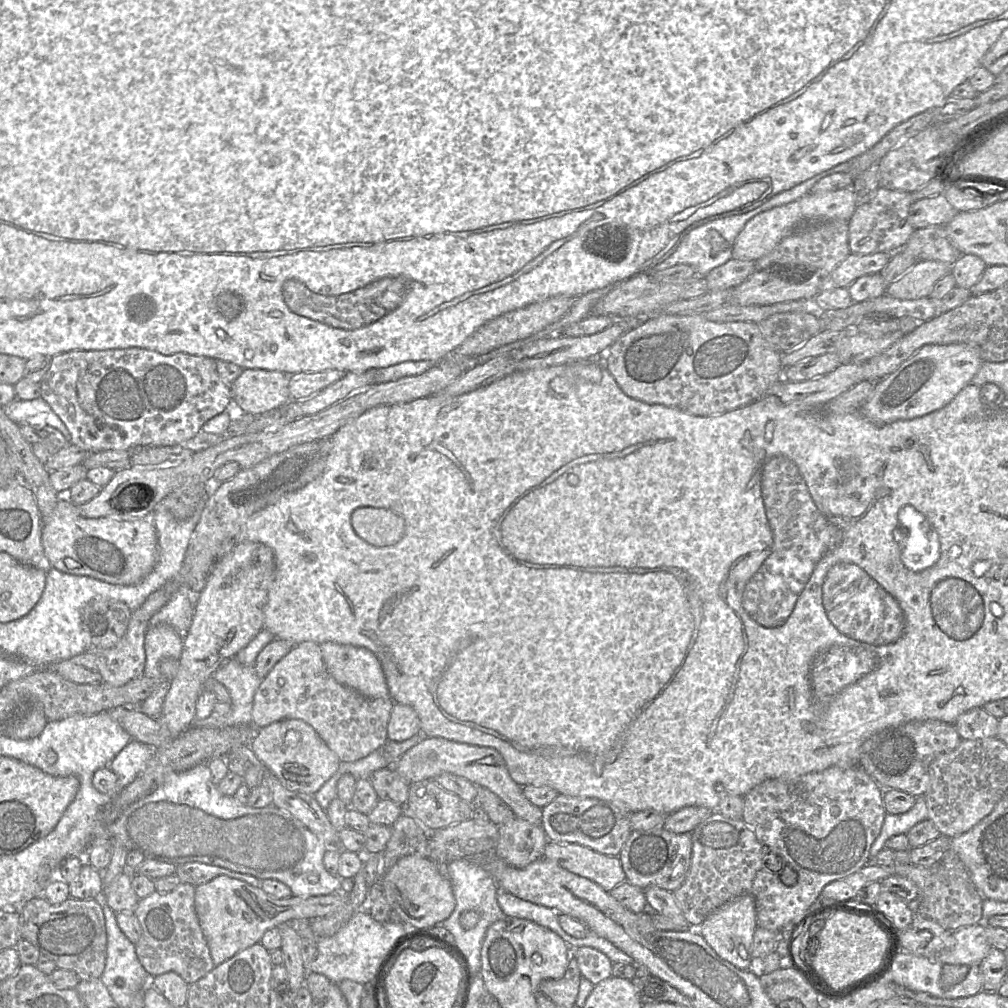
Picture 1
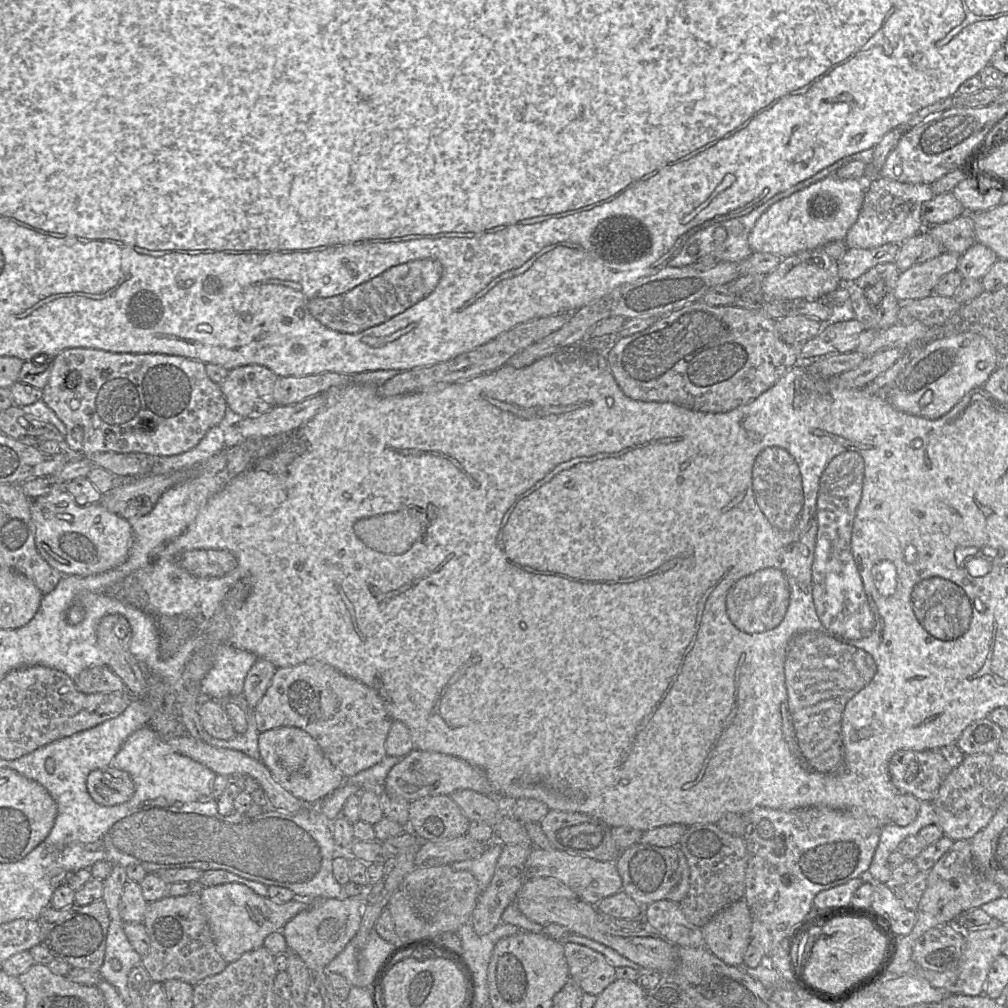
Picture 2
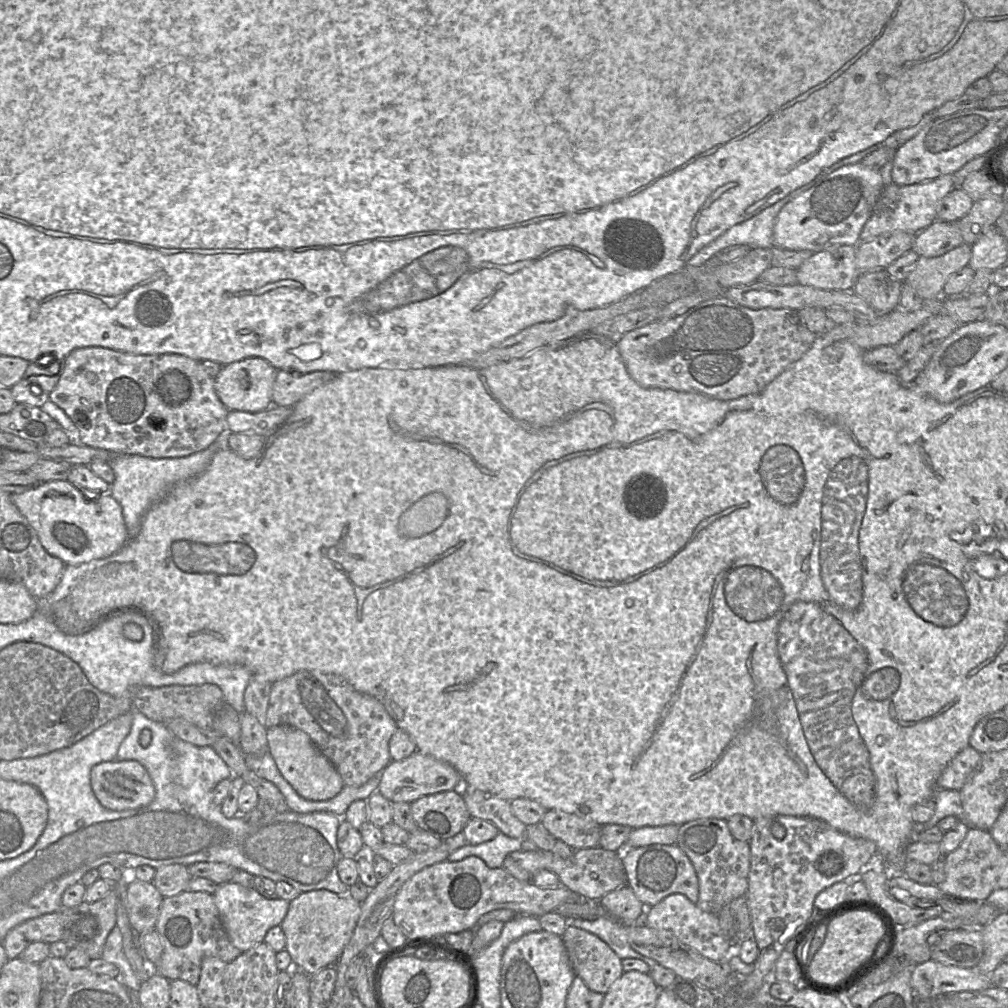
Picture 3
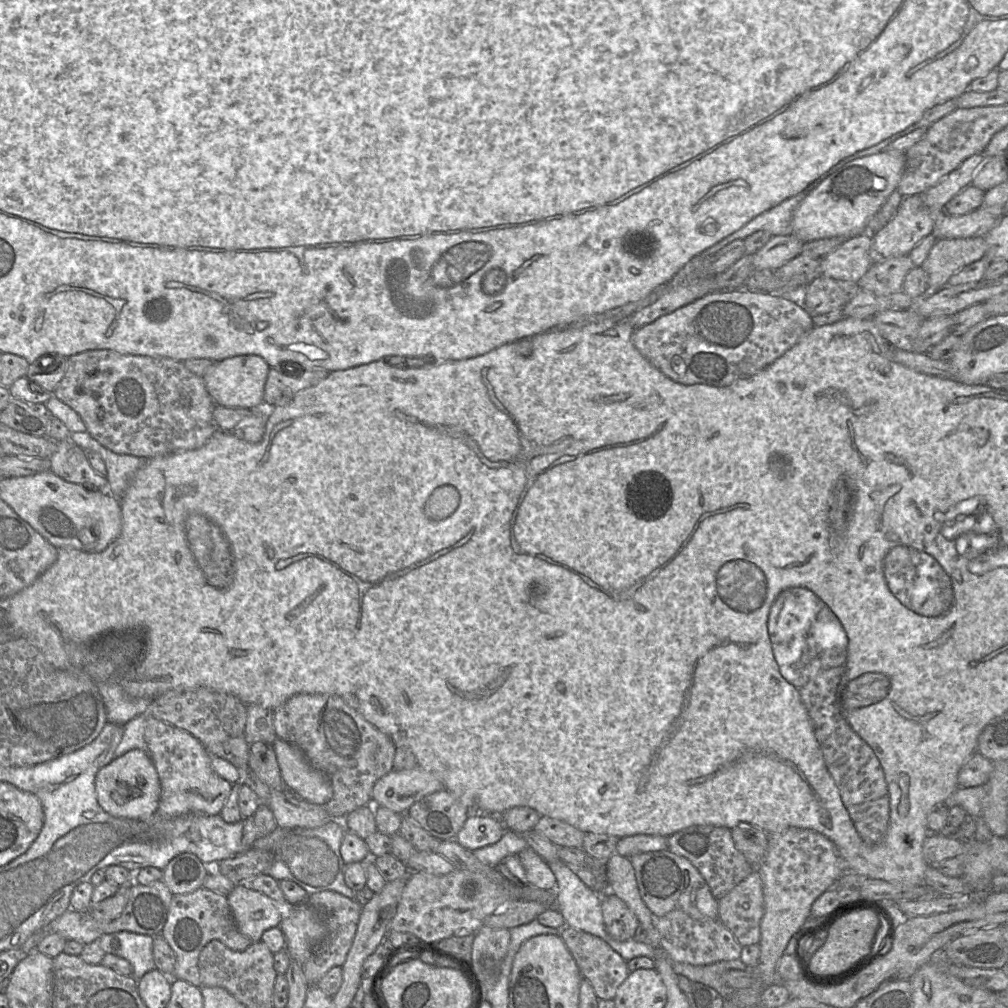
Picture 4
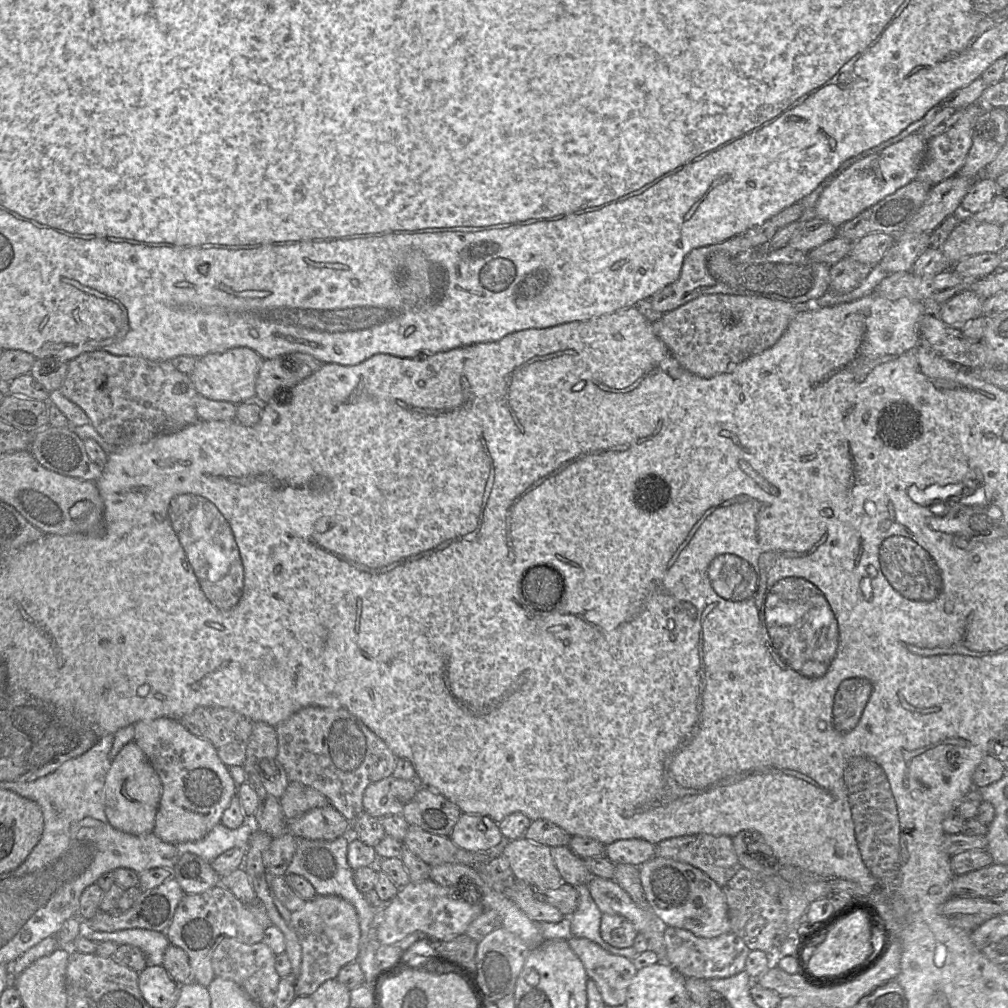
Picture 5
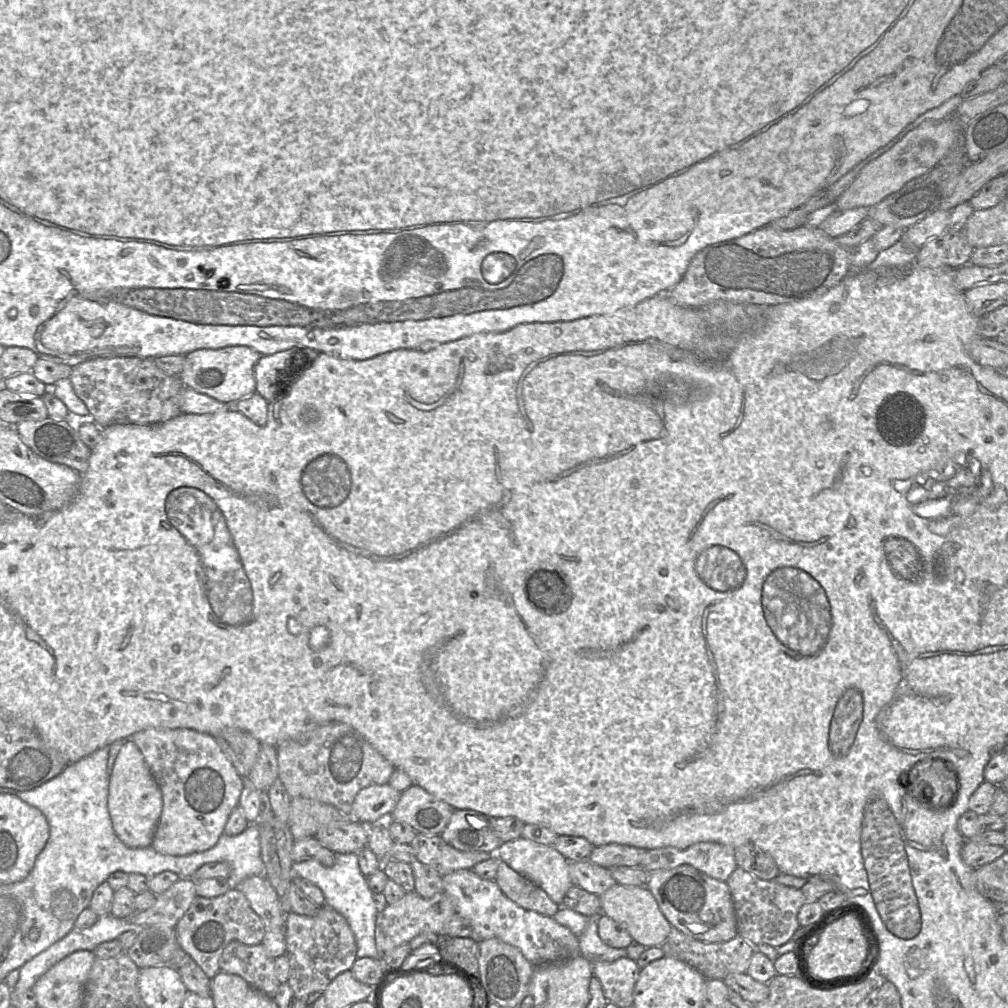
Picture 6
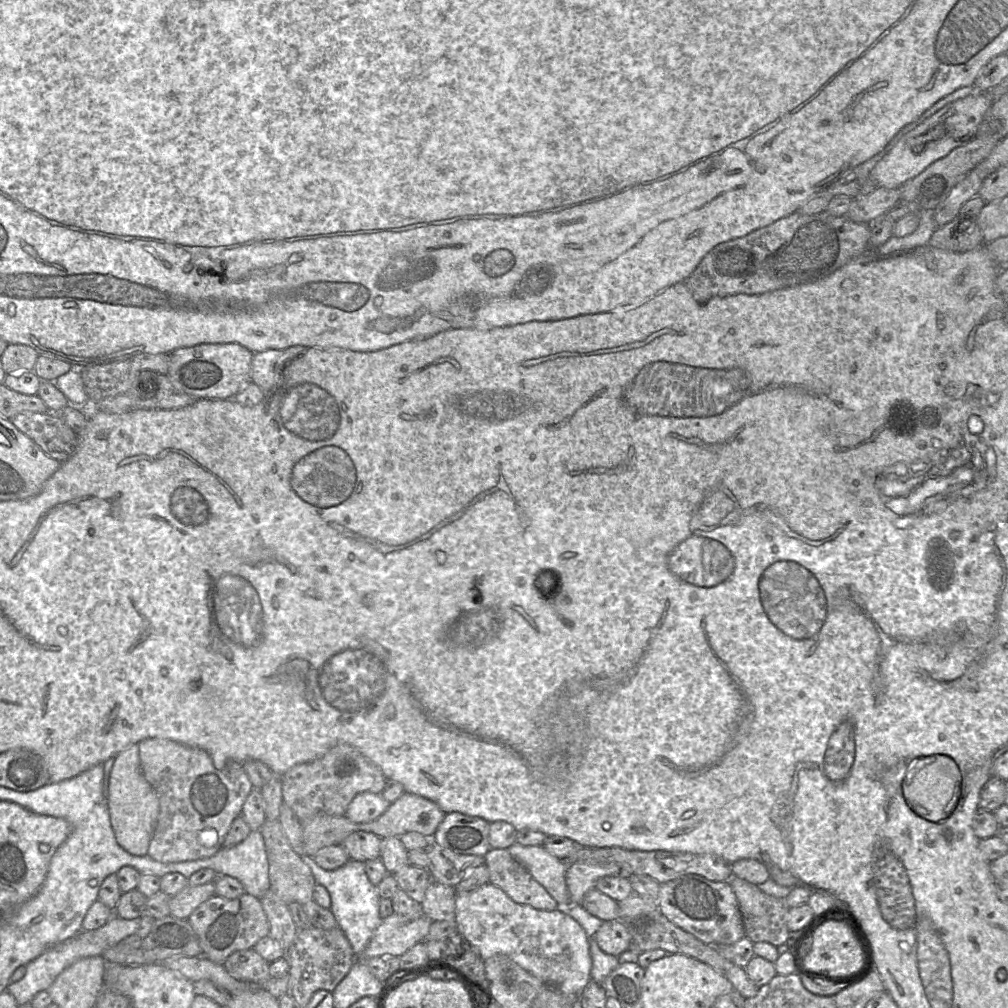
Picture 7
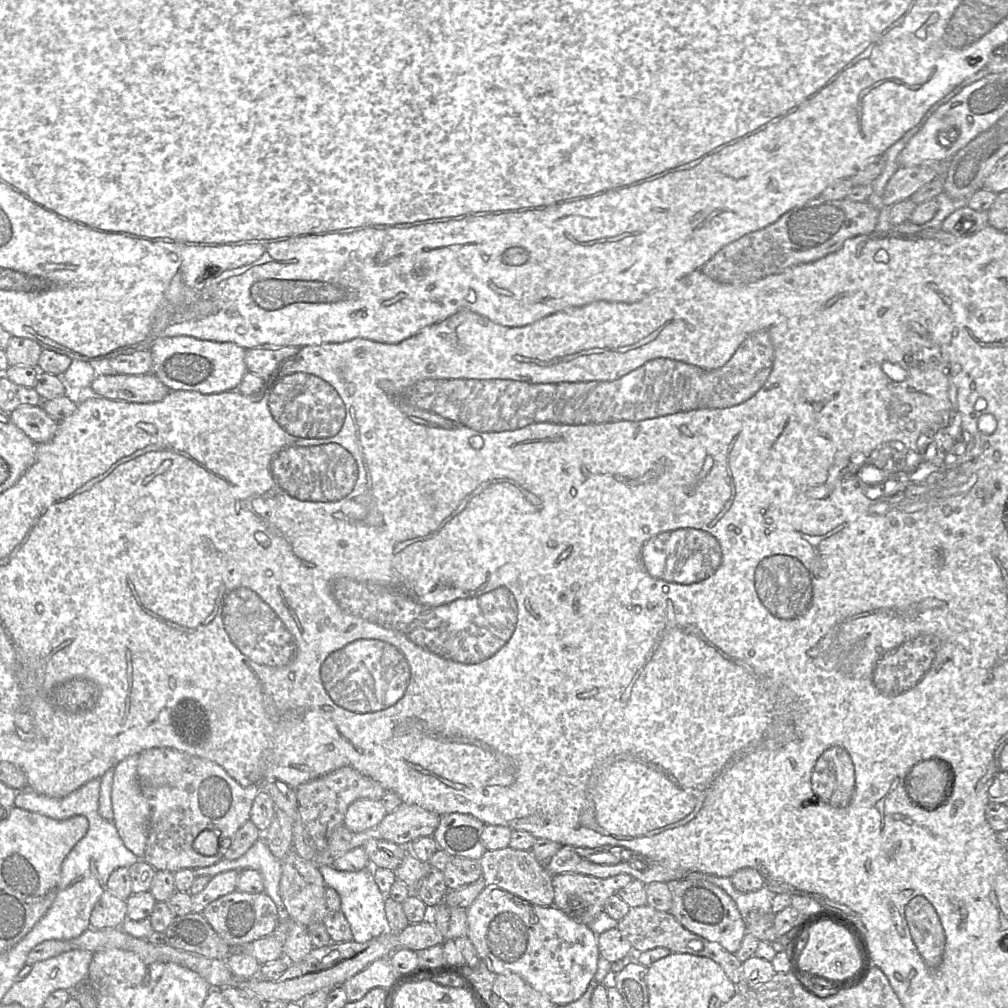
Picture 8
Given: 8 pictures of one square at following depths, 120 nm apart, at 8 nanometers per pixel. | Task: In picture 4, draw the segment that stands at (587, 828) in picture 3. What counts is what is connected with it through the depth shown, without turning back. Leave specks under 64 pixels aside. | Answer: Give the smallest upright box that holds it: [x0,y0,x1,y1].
[533,816,586,848]

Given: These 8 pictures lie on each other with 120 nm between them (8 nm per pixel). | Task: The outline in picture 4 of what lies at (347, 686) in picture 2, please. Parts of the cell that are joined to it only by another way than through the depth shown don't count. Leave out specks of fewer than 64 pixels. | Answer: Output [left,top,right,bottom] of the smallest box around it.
[273,694,393,815]

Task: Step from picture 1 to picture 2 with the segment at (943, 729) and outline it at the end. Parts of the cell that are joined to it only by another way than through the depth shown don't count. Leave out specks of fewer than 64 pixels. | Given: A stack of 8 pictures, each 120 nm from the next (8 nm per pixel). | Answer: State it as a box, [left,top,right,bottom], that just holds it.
[889,743,965,801]

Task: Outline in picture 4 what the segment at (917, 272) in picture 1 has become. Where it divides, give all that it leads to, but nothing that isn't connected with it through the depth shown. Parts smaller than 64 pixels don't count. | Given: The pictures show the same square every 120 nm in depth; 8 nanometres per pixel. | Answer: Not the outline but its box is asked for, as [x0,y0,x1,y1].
[921,237,986,291]

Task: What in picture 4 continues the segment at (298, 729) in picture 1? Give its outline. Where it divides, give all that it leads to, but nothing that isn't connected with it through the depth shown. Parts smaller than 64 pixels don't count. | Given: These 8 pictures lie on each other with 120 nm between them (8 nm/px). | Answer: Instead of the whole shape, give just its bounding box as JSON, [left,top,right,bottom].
[272,737,332,805]

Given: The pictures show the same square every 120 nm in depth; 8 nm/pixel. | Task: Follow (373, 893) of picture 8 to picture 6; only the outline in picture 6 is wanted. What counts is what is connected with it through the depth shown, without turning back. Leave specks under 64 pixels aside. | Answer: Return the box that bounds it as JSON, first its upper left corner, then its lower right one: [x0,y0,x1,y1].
[292,853,381,958]

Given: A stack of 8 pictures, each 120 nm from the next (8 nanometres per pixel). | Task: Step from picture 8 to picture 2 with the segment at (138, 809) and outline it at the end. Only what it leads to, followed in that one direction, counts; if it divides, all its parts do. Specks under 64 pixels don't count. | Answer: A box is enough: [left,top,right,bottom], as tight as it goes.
[87,765,135,806]

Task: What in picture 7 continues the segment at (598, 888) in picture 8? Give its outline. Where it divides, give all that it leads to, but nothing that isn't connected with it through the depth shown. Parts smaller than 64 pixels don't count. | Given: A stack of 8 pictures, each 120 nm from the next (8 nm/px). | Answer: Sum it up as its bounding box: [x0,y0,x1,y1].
[566,862,632,905]

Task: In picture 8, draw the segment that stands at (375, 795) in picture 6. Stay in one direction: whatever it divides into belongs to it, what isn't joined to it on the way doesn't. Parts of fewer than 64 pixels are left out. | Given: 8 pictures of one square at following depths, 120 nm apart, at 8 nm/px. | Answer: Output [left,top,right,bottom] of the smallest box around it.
[343,799,386,833]

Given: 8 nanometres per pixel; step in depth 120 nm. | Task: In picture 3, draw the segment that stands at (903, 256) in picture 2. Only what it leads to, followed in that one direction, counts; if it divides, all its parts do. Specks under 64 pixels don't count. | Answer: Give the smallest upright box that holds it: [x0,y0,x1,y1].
[912,221,964,257]

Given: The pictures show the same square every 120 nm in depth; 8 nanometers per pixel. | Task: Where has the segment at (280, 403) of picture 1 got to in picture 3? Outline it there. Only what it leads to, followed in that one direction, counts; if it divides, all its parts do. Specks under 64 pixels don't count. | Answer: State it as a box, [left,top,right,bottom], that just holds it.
[214,358,277,412]

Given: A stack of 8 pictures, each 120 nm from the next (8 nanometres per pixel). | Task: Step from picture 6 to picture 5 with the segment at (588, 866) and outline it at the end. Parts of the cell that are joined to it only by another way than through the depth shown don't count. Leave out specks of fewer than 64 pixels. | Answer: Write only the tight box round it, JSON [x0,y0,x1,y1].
[550,846,592,887]

